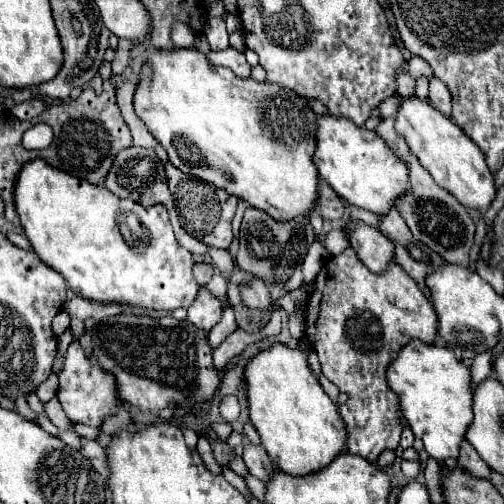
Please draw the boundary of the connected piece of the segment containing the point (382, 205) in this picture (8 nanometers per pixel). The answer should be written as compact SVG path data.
M333 116L319 118L317 150L313 160L317 164L319 176L329 182L329 186L345 202L369 210L377 216L389 214L391 206L395 206L395 202L411 190L409 168L397 156L397 152L391 150L379 134L367 128L359 128L351 120Z

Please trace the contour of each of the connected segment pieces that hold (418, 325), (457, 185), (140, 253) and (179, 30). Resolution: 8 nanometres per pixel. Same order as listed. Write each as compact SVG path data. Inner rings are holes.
M347 248L347 250L343 250L339 256L333 256L333 258L321 268L321 272L319 272L319 276L317 276L317 280L315 280L315 292L309 296L309 302L307 302L305 320L307 320L305 336L307 336L309 346L311 346L311 348L317 352L317 356L319 356L323 374L339 388L339 392L345 392L345 394L349 396L349 400L347 400L343 406L339 406L339 412L341 412L341 416L343 416L343 420L345 420L345 424L347 424L347 432L349 432L349 436L347 436L347 438L349 438L349 440L347 440L347 450L349 450L351 454L363 456L363 458L369 460L369 462L375 462L377 456L379 456L385 448L395 450L395 448L399 446L401 430L403 430L399 398L397 398L397 394L389 388L387 378L385 378L387 366L397 358L399 350L401 350L409 340L415 340L415 338L417 338L417 340L421 340L421 342L425 342L425 344L433 344L433 342L435 342L435 338L437 338L437 312L433 310L431 300L425 296L425 292L419 288L419 284L415 284L415 280L411 280L411 276L407 276L407 272L403 272L403 268L399 268L399 264L391 264L391 268L387 268L385 274L373 274L373 272L359 260L359 256L355 254L355 250L353 250L353 248Z
M417 96L403 98L403 106L397 112L397 128L401 136L405 136L407 146L419 158L419 164L429 170L433 180L451 192L463 206L473 210L487 210L495 200L497 188L491 170L485 164L485 156L479 146L447 116L429 106L427 100L419 100Z
M33 160L23 166L15 184L15 206L37 256L41 256L47 266L63 274L77 296L101 304L115 302L153 310L189 308L189 304L193 304L199 292L199 284L193 278L195 258L177 242L169 214L161 204L143 208L129 198L121 200L113 196L103 186L93 186L87 180L79 180L47 166L43 160Z
M175 24L171 32L171 40L175 48L195 48L195 34L185 24Z

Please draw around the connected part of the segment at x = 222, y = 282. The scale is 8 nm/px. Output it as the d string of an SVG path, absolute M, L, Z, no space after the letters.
M216 272L210 282L203 288L207 288L220 301L227 300L227 281L219 273Z

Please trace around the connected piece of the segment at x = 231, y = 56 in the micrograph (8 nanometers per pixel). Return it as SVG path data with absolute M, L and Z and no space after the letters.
M227 48L223 52L207 52L205 56L215 66L229 66L237 76L245 78L245 76L251 74L251 66L247 64L245 56L235 48Z

